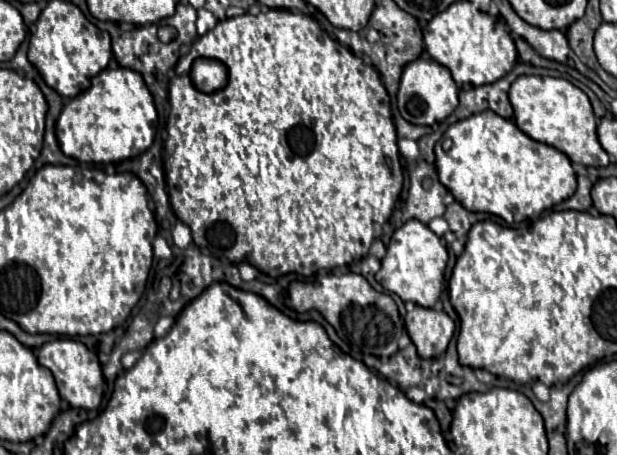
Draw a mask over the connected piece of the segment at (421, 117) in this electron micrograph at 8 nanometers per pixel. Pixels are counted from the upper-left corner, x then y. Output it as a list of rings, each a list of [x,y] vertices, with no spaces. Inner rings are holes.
[[[420,56],[404,68],[404,74],[400,80],[400,90],[398,90],[398,110],[404,120],[408,120],[412,124],[430,126],[430,124],[440,122],[446,116],[450,116],[456,106],[458,106],[458,86],[454,82],[450,70],[446,70],[446,66],[434,62],[428,56],[424,56],[424,58]]]

